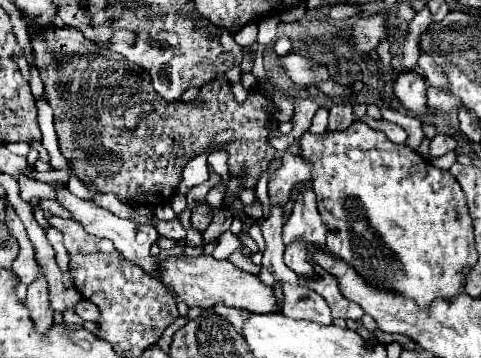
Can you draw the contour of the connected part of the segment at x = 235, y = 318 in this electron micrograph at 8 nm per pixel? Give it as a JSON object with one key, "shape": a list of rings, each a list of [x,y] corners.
{"shape":[[[216,304],[214,310],[216,310],[216,314],[224,316],[238,332],[242,332],[242,326],[244,326],[246,318],[250,318],[250,312],[238,310],[238,308],[230,308],[230,306],[224,306],[224,304]]]}

